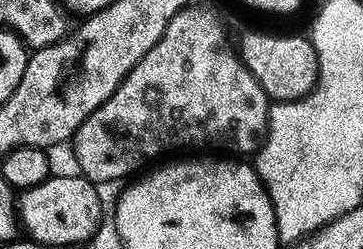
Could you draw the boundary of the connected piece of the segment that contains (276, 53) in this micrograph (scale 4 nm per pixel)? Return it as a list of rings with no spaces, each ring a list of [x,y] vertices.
[[[249,32],[239,43],[239,55],[270,101],[299,101],[317,84],[317,55],[308,35],[276,36],[273,32]]]

